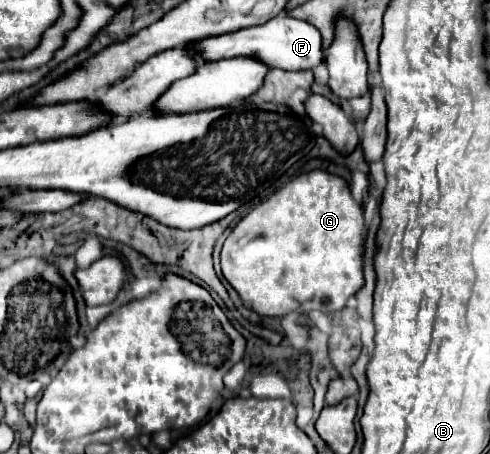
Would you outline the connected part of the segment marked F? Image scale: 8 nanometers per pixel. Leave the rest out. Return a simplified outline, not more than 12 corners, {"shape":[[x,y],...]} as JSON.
{"shape":[[310,22],[266,24],[192,42],[204,62],[246,56],[268,68],[326,62]]}

